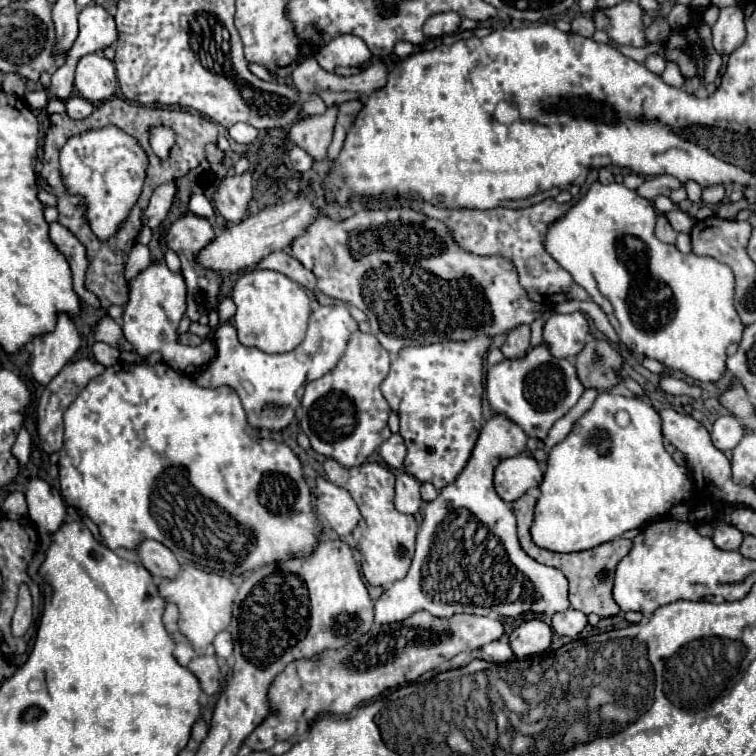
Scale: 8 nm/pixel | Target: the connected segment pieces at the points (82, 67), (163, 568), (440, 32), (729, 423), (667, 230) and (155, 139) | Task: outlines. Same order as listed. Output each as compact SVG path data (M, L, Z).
M87 54L75 70L75 88L91 104L101 104L115 94L117 74L111 60L97 54Z
M145 540L137 548L141 564L151 572L151 576L159 578L175 578L179 572L179 562L173 552L157 540Z
M457 12L433 14L425 22L423 32L429 38L439 38L439 36L447 36L447 34L457 34L459 32L459 24L461 24L461 16Z
M721 416L713 422L711 442L719 450L733 450L737 442L743 438L745 430L733 416Z
M663 214L657 216L657 226L655 226L655 236L661 240L661 242L667 242L667 244L675 244L675 238L677 238L677 232L669 226L669 222L665 220Z
M159 126L151 130L151 148L159 158L167 158L173 144L175 144L175 134L171 128Z

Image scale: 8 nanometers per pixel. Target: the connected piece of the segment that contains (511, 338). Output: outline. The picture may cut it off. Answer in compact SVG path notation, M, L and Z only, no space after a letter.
M527 324L511 330L507 334L507 340L505 340L503 348L501 348L503 356L505 358L523 358L529 350L529 334L531 334L531 330L529 330Z

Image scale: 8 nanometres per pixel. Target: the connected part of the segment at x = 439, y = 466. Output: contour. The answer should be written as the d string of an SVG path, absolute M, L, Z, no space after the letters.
M479 334L469 342L437 342L425 346L407 346L405 350L399 350L397 356L393 356L391 370L385 382L381 384L381 392L387 404L391 406L393 412L397 412L401 420L399 434L407 446L407 458L405 458L407 472L415 476L419 482L431 482L435 490L445 488L449 482L457 478L457 474L461 474L465 462L471 458L473 446L481 432L483 358L487 356L491 342L493 342L491 336Z

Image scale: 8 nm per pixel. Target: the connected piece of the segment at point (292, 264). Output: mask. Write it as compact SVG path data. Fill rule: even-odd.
M281 250L281 252L273 252L271 256L263 258L257 268L269 268L269 270L275 270L275 272L281 272L285 276L289 276L291 280L299 282L301 286L313 290L315 284L317 284L317 278L313 276L311 270L307 270L299 260L295 260L289 252Z

